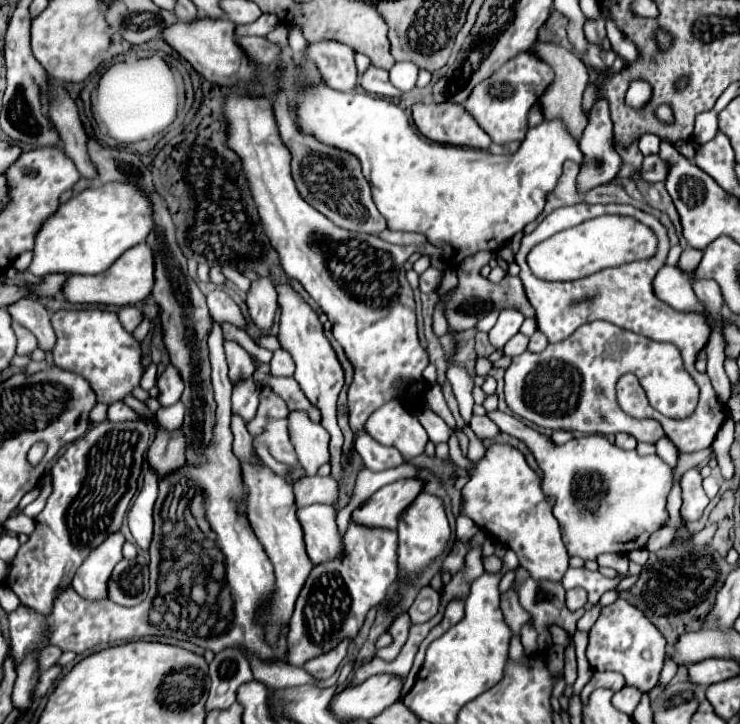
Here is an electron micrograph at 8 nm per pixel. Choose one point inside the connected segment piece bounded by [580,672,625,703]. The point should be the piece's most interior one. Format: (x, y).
(612, 680)

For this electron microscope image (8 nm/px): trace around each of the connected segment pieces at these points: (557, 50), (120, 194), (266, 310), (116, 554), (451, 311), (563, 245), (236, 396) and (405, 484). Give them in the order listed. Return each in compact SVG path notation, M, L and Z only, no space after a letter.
M536 42L530 52L536 52L544 62L548 62L556 74L554 82L550 84L548 92L556 92L556 94L542 94L540 102L542 102L542 114L550 120L550 118L562 118L566 122L566 126L570 126L572 134L576 138L580 138L584 126L586 126L586 116L582 112L582 92L586 88L588 76L586 76L586 66L580 58L576 58L572 52L568 52L566 48L558 46L558 44L540 44Z
M112 182L112 184L102 184L102 186L98 186L98 188L96 188L96 186L94 186L94 188L86 188L86 190L82 190L78 196L72 196L68 202L60 204L58 210L54 212L54 216L48 216L48 220L42 222L42 228L40 228L38 234L36 234L34 258L32 258L28 270L30 270L34 276L46 276L46 274L100 274L100 272L104 272L106 268L110 268L112 262L114 262L120 254L124 254L128 248L132 248L132 246L144 242L150 230L152 230L152 204L150 204L148 196L146 196L142 190L138 190L138 188L130 186L130 184L114 184L114 182Z
M260 276L258 280L252 280L246 304L250 308L250 320L258 328L262 328L262 332L268 332L268 328L272 326L274 314L278 310L276 298L278 298L276 290L266 276Z
M118 530L110 534L90 556L84 560L82 568L78 568L72 586L80 596L86 596L88 600L102 600L108 598L108 578L114 570L114 566L122 560L122 546L126 538Z
M480 251L474 256L466 258L459 265L460 282L458 282L458 286L440 296L442 302L444 302L444 314L446 314L446 322L448 322L450 330L464 332L468 328L474 328L490 310L502 310L502 308L510 308L510 306L516 306L518 310L522 310L524 316L534 316L534 308L526 300L526 292L524 292L524 286L522 286L520 278L508 276L502 282L492 284L484 276L480 276L481 268L487 265L494 258L494 255L490 251Z
M598 216L540 242L534 250L530 250L528 264L538 278L564 282L590 276L602 268L650 258L654 252L656 252L656 236L644 224L626 216Z
M254 376L238 380L238 384L232 386L232 414L238 414L248 424L258 412L258 396L260 384L254 380Z
M418 478L386 484L384 488L374 492L372 498L368 498L358 510L352 512L352 520L362 526L396 528L400 514L410 506L410 502L416 500L422 488L424 482Z

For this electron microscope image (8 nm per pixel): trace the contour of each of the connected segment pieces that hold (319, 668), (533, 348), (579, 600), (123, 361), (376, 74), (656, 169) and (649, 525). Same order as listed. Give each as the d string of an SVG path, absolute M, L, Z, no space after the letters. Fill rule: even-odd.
M342 640L342 644L338 644L338 648L330 650L330 652L324 652L324 656L316 656L314 660L308 660L308 662L304 664L304 668L306 668L312 676L316 676L318 680L330 678L330 676L336 672L336 668L338 668L338 664L342 662L342 658L346 656L348 644L350 644L350 640Z
M534 332L530 342L528 342L528 350L530 352L542 352L546 348L546 344L548 344L546 336L542 336L542 332Z
M572 588L566 592L566 606L574 612L580 610L586 604L586 590L584 588Z
M100 308L58 310L56 314L52 314L52 328L54 328L56 338L58 338L58 342L54 346L54 352L52 352L56 366L86 378L88 384L92 386L98 402L102 402L102 404L118 402L126 394L130 394L134 386L140 384L140 378L142 378L142 372L144 372L144 368L140 364L142 350L140 350L140 344L132 338L132 334L122 328L116 312L108 312L108 310L100 310Z
M368 66L366 72L360 78L360 86L368 92L368 94L376 94L376 96L386 96L386 98L398 98L402 92L396 90L390 80L388 80L388 70L384 68L376 68L376 66Z
M646 156L644 162L642 162L642 168L640 168L640 176L644 182L652 184L652 182L660 182L660 180L666 180L666 174L668 174L668 166L666 162L658 160L660 156Z
M492 410L486 414L502 432L524 440L534 452L544 476L542 490L556 498L554 516L560 522L562 538L570 556L596 560L600 554L628 554L644 548L648 538L668 522L666 498L672 488L672 470L662 458L640 456L636 450L622 450L604 436L584 436L562 446L528 428L518 418Z

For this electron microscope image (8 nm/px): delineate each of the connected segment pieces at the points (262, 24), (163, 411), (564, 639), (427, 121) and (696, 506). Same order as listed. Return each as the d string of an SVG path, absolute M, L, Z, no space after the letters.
M262 14L256 22L252 24L246 24L246 26L236 26L236 34L238 36L266 36L268 32L271 32L280 24L280 20L276 16L270 16L270 14Z
M178 402L170 408L160 408L156 412L156 420L158 420L158 424L162 424L162 430L170 430L170 432L178 430L182 426L182 420L184 420L182 416L184 416L182 402Z
M552 625L549 629L554 645L561 645L566 648L571 640L569 634L561 627Z
M416 102L412 106L412 120L418 132L432 142L484 150L492 144L490 136L478 126L462 104Z
M690 468L682 476L682 510L680 512L686 516L688 522L701 518L710 502L702 487L702 479L696 468Z

